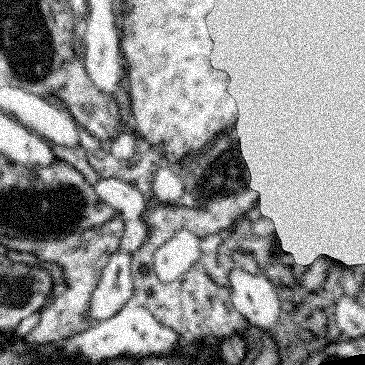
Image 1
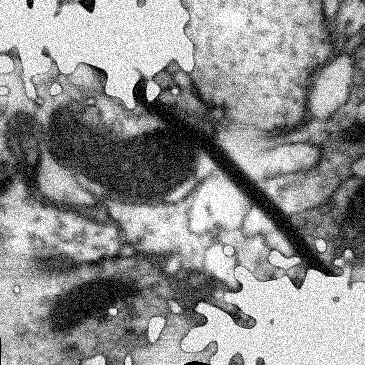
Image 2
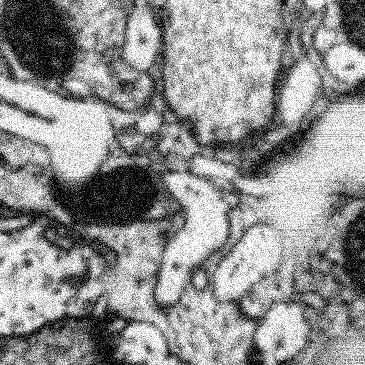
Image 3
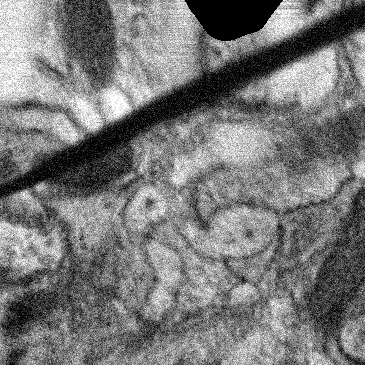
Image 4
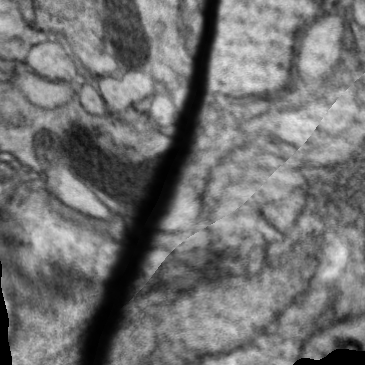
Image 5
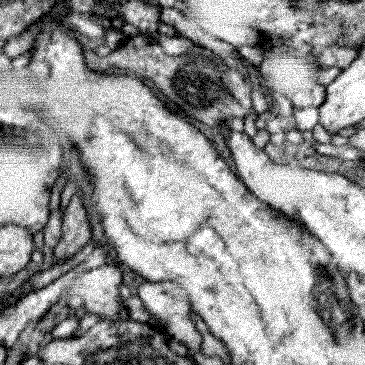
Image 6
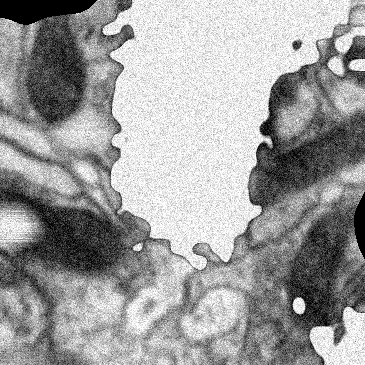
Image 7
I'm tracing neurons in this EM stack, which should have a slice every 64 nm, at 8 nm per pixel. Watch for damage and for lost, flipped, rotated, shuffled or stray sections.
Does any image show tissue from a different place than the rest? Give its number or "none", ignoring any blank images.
6

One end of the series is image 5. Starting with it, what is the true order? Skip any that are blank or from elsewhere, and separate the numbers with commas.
5, 2, 4, 7, 3, 1

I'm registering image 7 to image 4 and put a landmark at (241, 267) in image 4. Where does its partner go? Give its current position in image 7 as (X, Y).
(221, 346)

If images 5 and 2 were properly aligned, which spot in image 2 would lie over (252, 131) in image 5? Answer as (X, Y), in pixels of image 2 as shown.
(267, 165)

